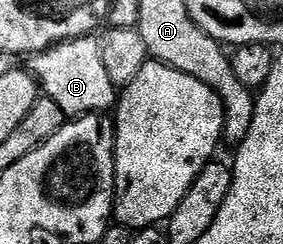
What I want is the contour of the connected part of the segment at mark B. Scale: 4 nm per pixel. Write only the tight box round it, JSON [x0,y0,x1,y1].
[28,35,119,118]

